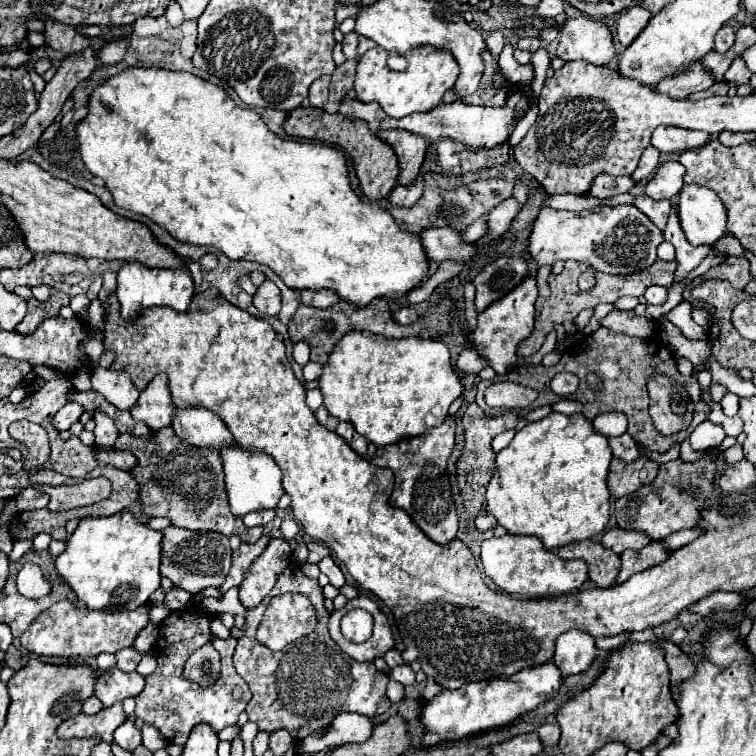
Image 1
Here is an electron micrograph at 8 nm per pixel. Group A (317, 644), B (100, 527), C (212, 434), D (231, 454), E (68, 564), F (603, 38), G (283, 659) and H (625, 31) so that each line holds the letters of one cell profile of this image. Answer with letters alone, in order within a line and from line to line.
A G
B E
C
D
F
H

